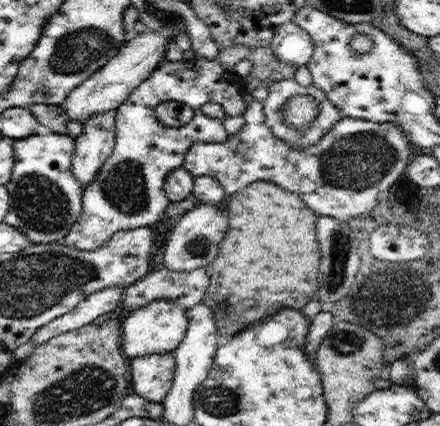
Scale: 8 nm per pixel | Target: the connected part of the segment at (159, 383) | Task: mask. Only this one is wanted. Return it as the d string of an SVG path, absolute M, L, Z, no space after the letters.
M172 351L130 358L128 377L131 391L146 401L162 403L172 387L175 368Z

